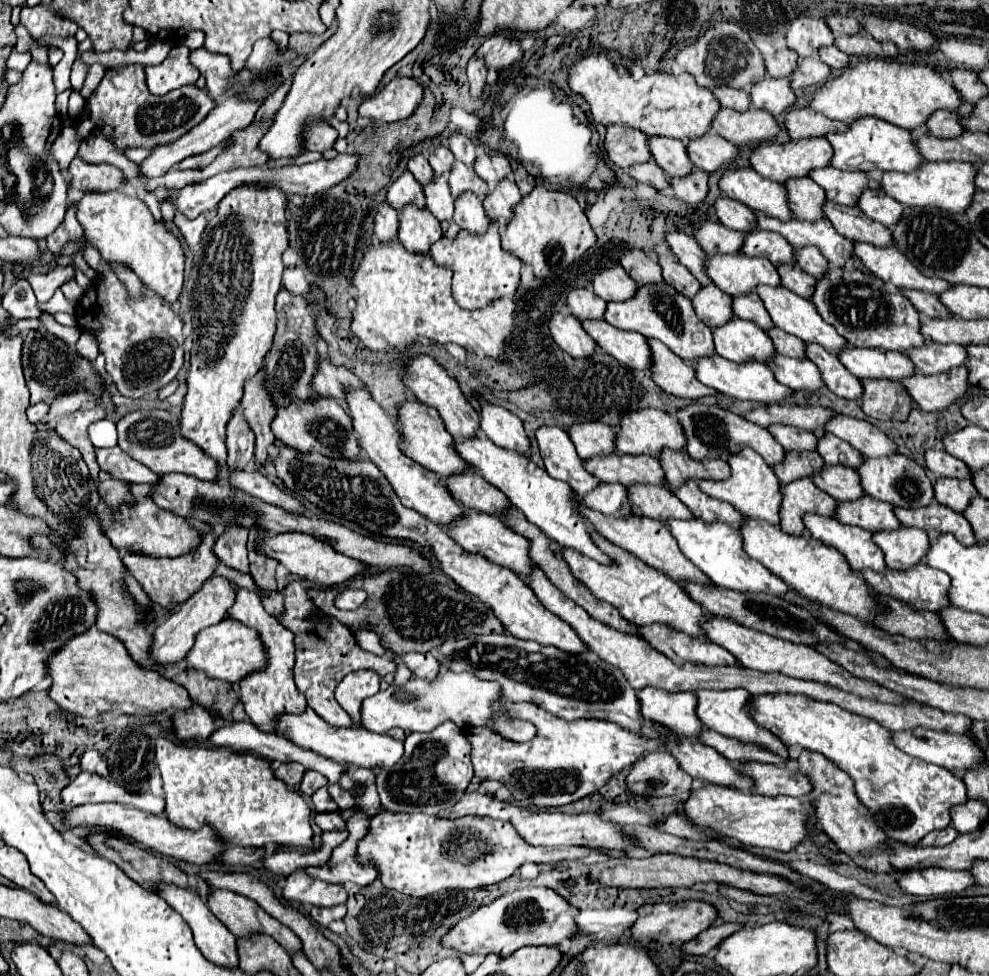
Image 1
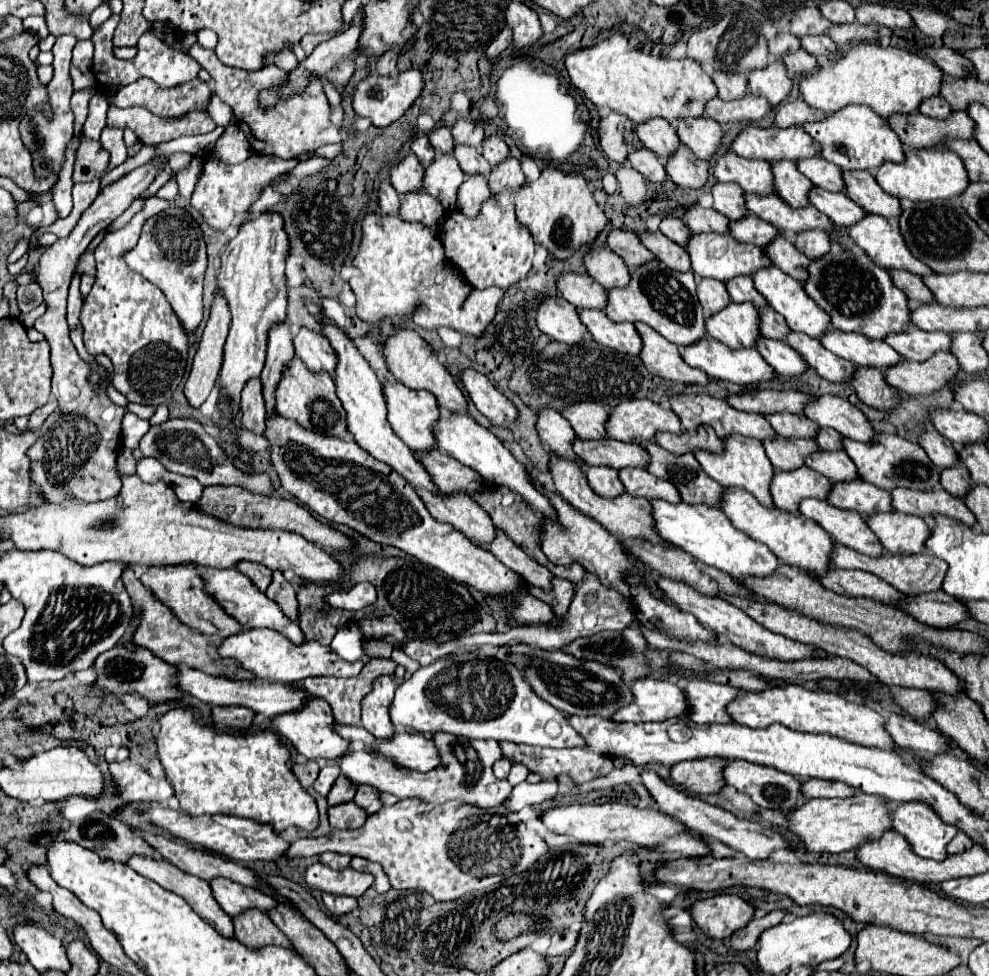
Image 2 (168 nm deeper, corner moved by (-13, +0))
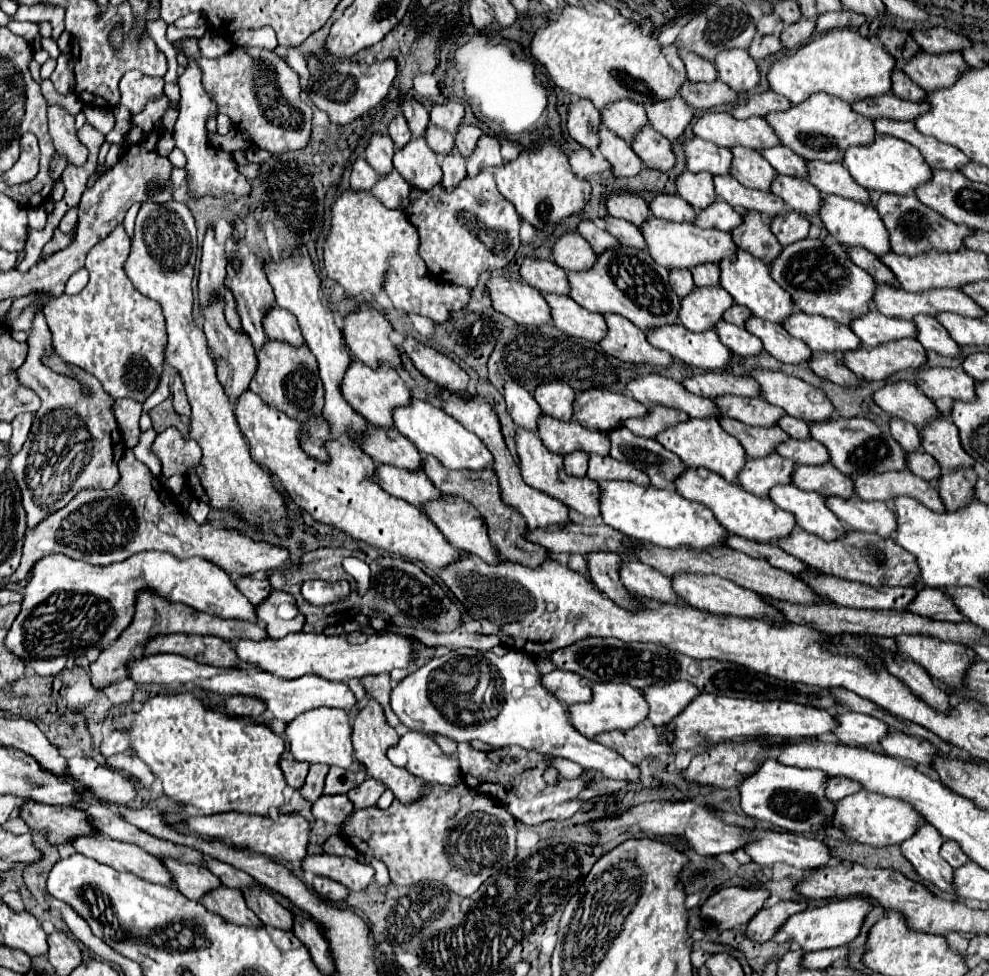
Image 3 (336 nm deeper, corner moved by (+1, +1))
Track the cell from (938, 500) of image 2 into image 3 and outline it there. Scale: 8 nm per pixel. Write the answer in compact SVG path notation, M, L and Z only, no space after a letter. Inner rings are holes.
M909 469L901 473L853 473L855 495L863 501L889 501L893 497L913 497L931 511L945 511L937 489L913 475Z

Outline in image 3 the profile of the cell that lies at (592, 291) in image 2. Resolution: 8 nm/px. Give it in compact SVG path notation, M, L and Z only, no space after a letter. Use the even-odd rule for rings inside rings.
M527 257L521 263L519 273L521 273L525 283L539 289L541 293L557 293L557 295L569 293L567 273L559 265L555 265L551 259L531 259L531 257Z

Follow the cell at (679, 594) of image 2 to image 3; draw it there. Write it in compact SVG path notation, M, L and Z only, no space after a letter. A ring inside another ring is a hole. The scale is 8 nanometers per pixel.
M621 559L619 577L621 577L621 583L635 595L667 601L667 603L681 603L671 587L671 579L637 559L633 561Z

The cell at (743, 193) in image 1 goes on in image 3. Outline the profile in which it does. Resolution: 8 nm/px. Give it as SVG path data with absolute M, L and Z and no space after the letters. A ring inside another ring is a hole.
M691 137L683 141L687 169L693 173L707 171L711 175L727 175L731 167L731 151L713 145L711 141Z

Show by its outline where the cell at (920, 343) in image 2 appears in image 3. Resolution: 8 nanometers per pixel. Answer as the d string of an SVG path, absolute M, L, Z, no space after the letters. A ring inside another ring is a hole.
M869 309L865 317L857 317L857 321L853 321L849 327L867 347L875 347L893 339L915 337L913 321L905 321L901 317L885 317L883 313L877 313L877 309Z

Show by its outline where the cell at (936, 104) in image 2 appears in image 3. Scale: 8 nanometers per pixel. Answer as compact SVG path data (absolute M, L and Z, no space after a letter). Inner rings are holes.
M899 67L891 75L891 91L901 99L917 101L917 103L925 97L925 91L919 85L915 85Z

